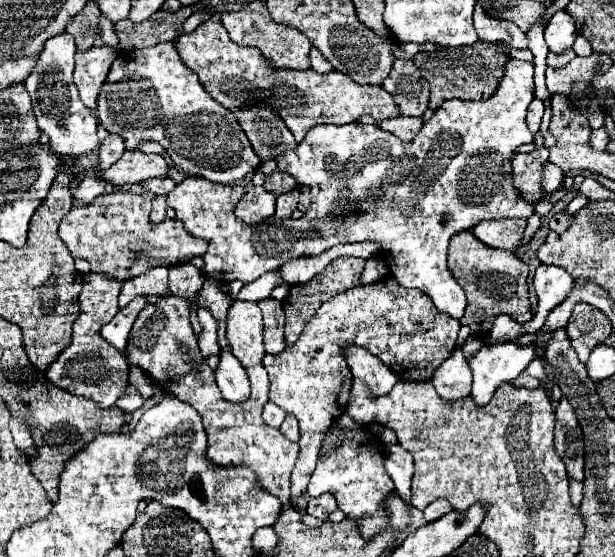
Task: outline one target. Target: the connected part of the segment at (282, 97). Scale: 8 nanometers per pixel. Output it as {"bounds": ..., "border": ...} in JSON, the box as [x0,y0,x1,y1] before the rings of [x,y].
{"bounds":[176,18,400,142],"border":[[[218,18],[202,22],[194,32],[182,34],[176,42],[182,62],[194,70],[208,94],[224,108],[248,106],[252,102],[270,104],[286,122],[296,142],[316,124],[348,124],[370,114],[376,122],[400,116],[394,100],[382,86],[362,86],[342,72],[318,74],[314,70],[276,70],[256,48],[238,46],[230,40]]]}

